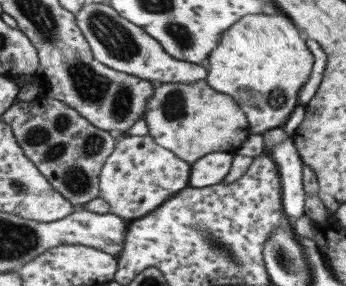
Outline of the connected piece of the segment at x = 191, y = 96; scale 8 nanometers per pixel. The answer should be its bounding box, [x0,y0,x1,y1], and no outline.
[144,80,252,164]

